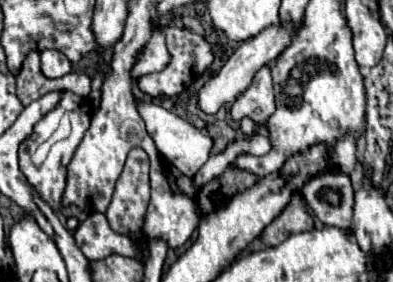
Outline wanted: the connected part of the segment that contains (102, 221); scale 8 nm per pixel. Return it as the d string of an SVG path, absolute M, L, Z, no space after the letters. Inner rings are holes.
M100 212L90 214L76 230L74 240L80 246L82 254L88 260L102 260L110 252L118 252L122 256L138 256L146 262L148 248L138 248L128 236L118 236L110 230L106 216Z

